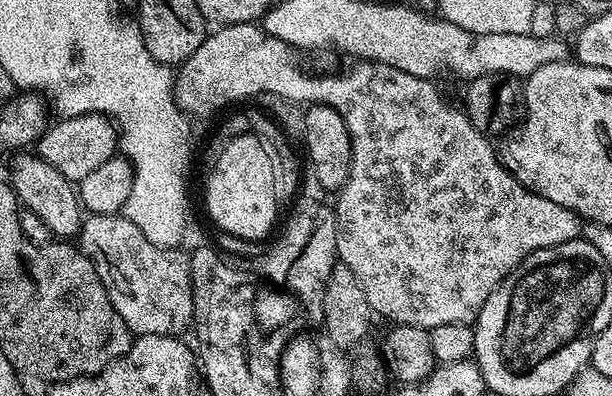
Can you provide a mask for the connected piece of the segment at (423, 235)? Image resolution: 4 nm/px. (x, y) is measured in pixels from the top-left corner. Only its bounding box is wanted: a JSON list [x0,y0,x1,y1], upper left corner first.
[174,23,584,330]

